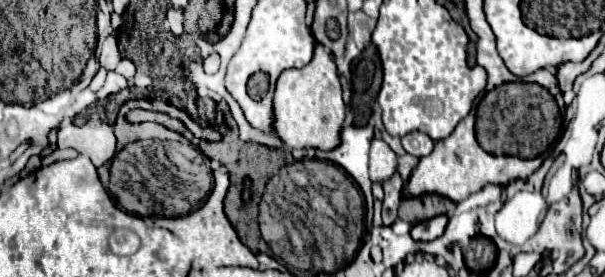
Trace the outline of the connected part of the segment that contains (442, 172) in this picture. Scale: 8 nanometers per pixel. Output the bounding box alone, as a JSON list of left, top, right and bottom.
[404,94,542,203]

